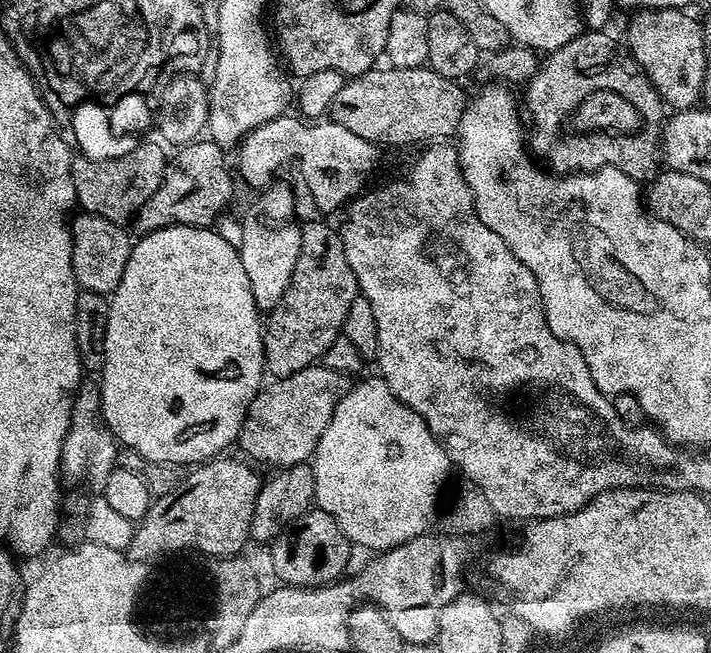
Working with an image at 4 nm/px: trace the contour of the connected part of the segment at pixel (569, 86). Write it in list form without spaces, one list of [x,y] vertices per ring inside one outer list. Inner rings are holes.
[[[584,30],[573,41],[567,42],[566,46],[543,57],[542,63],[523,89],[524,96],[522,92],[522,108],[530,125],[530,148],[556,174],[620,168],[630,178],[644,182],[657,171],[656,160],[658,164],[666,105],[635,58],[621,45],[620,49],[607,34],[604,30]]]

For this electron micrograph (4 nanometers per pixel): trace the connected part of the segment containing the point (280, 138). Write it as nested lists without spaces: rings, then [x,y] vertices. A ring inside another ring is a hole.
[[[285,114],[258,126],[250,134],[246,134],[238,145],[240,157],[236,160],[237,166],[240,167],[241,178],[250,187],[256,188],[255,190],[263,190],[273,183],[275,176],[272,175],[283,164],[300,159],[300,176],[304,179],[304,184],[308,187],[313,202],[324,212],[336,212],[340,207],[341,211],[349,201],[369,187],[370,181],[368,179],[375,174],[376,167],[380,164],[381,149],[375,144],[366,142],[366,138],[358,138],[358,134],[346,130],[346,126],[338,126],[331,122],[320,123],[324,122],[302,122],[299,115]]]

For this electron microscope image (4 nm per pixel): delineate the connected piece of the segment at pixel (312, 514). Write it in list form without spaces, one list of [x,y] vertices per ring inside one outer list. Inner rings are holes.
[[[313,507],[303,512],[289,524],[275,540],[271,541],[272,568],[281,585],[294,588],[320,588],[323,584],[335,584],[349,571],[348,548],[350,541],[330,514]]]

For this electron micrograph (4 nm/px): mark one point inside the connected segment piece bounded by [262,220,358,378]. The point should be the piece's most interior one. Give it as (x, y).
(297, 333)

